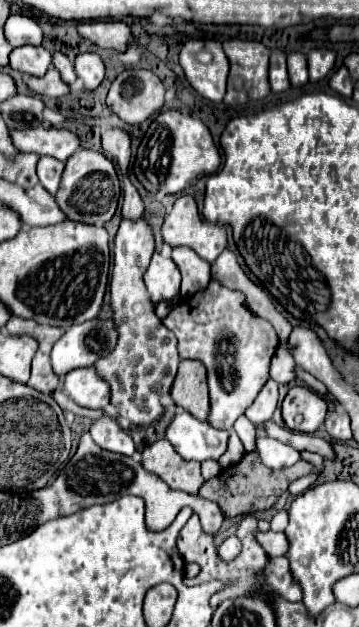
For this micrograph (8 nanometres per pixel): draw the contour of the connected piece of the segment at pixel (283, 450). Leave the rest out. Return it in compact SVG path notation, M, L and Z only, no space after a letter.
M258 438L256 440L258 444L258 454L262 458L262 464L268 466L268 468L288 468L288 466L294 466L302 456L298 450L290 448L288 444L284 442L278 442L274 438Z

